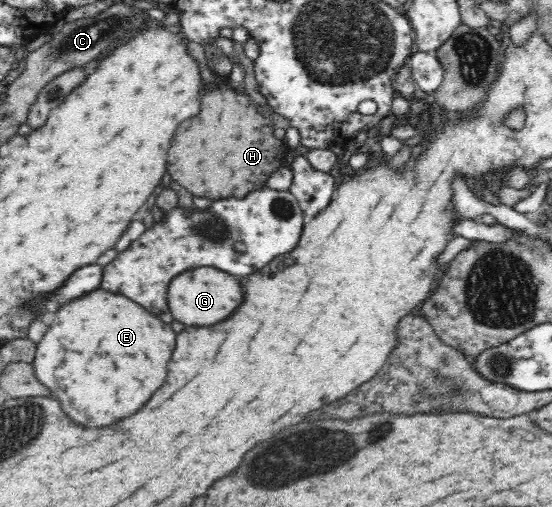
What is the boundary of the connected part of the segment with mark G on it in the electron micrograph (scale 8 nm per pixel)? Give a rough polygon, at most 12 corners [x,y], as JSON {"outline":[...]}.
{"outline":[[213,267],[167,288],[172,316],[210,326],[242,302],[240,280]]}

